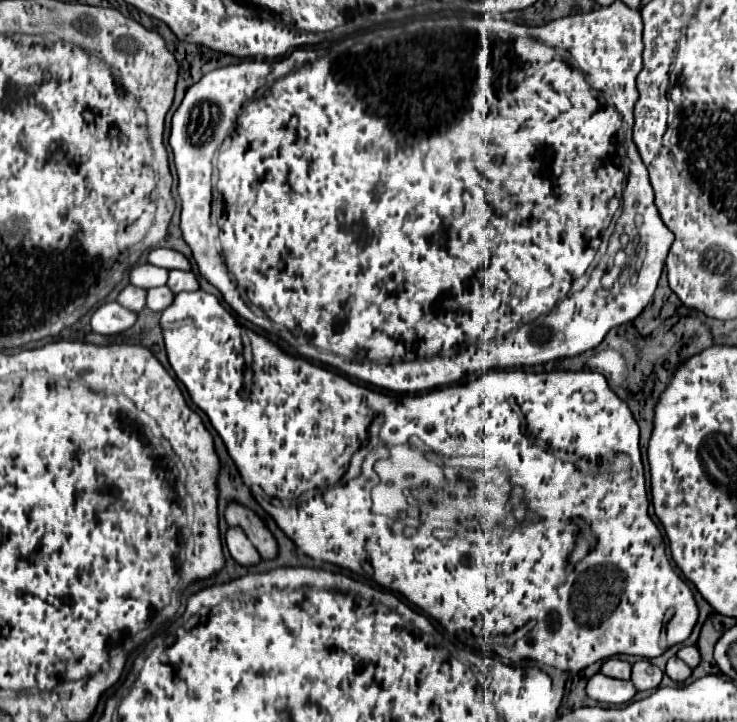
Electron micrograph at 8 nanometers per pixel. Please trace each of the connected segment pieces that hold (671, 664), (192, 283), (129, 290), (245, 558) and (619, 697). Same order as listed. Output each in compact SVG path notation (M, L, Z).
M673 656L673 658L669 658L669 662L667 662L665 674L667 674L671 680L675 680L675 682L685 682L685 680L693 674L693 670L691 670L685 662L681 662L677 656Z
M171 270L169 272L169 282L167 286L179 294L183 290L199 290L199 282L193 272L181 272L181 270Z
M129 284L129 286L119 294L117 302L119 302L121 306L133 310L133 312L139 312L139 310L145 308L145 298L147 298L147 290Z
M229 528L227 536L225 536L227 548L233 556L235 562L239 562L241 566L255 566L261 562L259 552L255 550L255 546L249 542L249 538L245 538L243 530L239 528Z
M601 672L595 674L587 684L587 696L603 702L603 704L627 704L637 694L637 688L631 680L615 680L603 676Z

